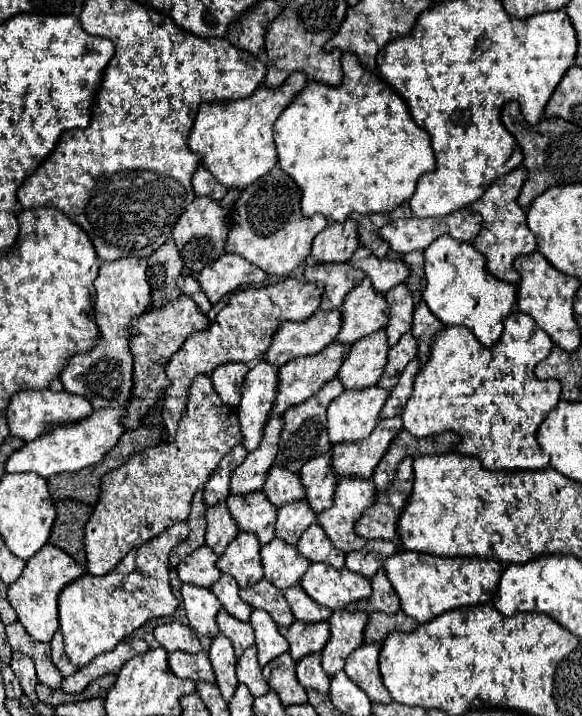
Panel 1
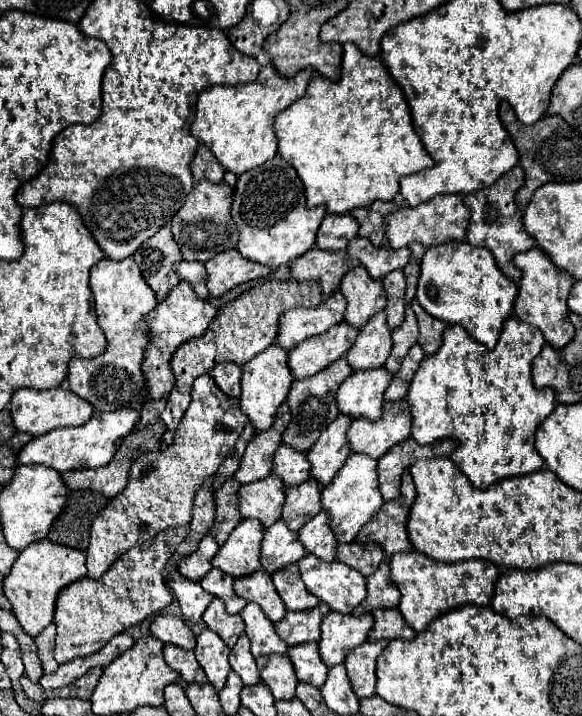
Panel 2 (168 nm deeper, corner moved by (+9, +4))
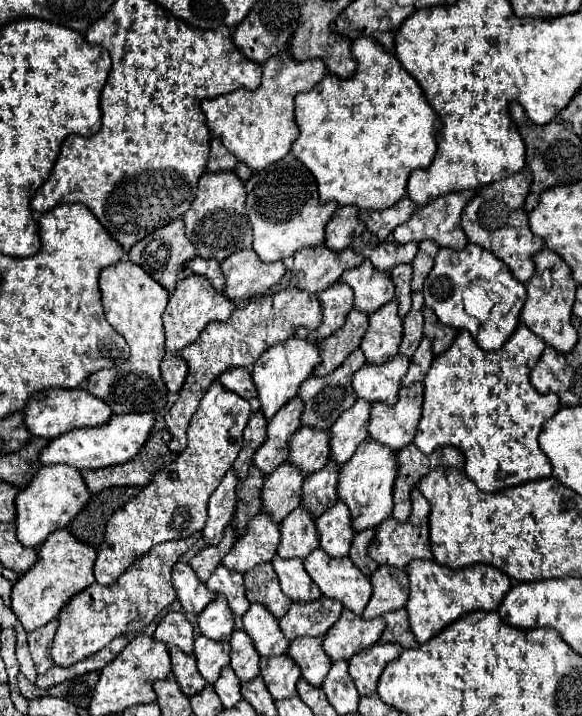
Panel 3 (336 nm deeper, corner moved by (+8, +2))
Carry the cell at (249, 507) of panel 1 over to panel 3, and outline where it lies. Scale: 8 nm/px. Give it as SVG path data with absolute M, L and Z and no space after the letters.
M283 463L281 469L275 469L263 481L261 511L269 515L275 523L281 523L293 509L299 507L303 481L305 477L293 465Z

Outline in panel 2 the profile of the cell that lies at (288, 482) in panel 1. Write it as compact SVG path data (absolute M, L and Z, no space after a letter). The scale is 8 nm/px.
M280 445L274 453L274 471L282 481L290 485L300 485L310 479L310 461L304 451L294 451L294 447Z

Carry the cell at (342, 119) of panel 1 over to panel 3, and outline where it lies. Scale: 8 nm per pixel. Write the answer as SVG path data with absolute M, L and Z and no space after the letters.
M369 37L351 43L351 55L357 61L353 77L339 79L325 75L311 91L295 97L295 121L299 137L293 141L293 155L313 173L321 203L337 203L339 207L355 205L361 211L381 211L405 195L405 185L415 169L427 169L435 155L433 133L439 127L435 111L425 99L419 83L401 67L393 53L381 49Z

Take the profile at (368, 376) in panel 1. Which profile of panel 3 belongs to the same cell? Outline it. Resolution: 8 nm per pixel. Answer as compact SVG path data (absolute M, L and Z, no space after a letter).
M389 301L369 317L369 329L359 347L367 363L387 363L395 357L401 333L403 327L397 315L397 301Z

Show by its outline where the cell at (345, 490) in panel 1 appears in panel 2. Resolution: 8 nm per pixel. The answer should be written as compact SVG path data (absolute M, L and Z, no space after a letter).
M350 453L342 469L336 473L332 483L328 483L322 489L322 507L330 515L330 525L336 533L338 543L350 543L354 541L354 535L380 511L384 499L378 491L378 473L376 473L376 459L370 459L368 455Z

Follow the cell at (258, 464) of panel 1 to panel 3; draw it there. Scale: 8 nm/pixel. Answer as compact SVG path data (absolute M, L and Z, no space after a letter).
M293 397L269 421L267 439L253 455L253 467L257 467L263 475L273 473L279 465L283 465L287 461L287 455L289 455L287 441L301 427L299 425L301 411L303 411L303 407L299 403L299 397Z

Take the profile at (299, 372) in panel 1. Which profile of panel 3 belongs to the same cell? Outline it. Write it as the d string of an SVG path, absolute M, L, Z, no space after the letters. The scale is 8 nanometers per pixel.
M353 309L347 315L341 329L337 329L333 335L329 335L327 339L317 343L321 363L315 367L313 375L323 377L323 375L335 371L347 359L347 355L359 347L367 327L369 327L369 317L359 313L357 309Z

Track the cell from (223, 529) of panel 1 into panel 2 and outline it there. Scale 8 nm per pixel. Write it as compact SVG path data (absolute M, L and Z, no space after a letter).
M230 477L220 489L216 489L216 521L210 529L210 535L216 537L220 545L226 543L232 529L242 521L238 511L238 487L242 487L234 477Z

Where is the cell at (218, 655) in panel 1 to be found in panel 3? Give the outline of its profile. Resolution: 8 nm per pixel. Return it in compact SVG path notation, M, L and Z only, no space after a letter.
M199 635L195 639L193 655L197 659L197 669L211 685L219 679L221 669L229 665L229 653L231 653L229 643L211 641L205 635Z

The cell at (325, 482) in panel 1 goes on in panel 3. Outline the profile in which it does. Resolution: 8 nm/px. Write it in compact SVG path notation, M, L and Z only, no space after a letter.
M355 401L351 409L347 409L329 429L329 449L331 461L343 465L359 447L361 441L367 439L367 417L371 405L367 401Z

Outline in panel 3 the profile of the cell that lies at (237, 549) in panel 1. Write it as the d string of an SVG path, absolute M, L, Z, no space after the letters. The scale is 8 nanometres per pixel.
M259 513L249 521L247 533L239 537L233 549L223 557L223 565L231 571L247 573L253 567L271 561L277 545L279 545L277 523L265 517L265 513Z

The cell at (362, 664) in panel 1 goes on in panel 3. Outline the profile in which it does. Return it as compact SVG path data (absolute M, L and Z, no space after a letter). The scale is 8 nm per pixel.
M375 643L369 649L357 653L349 661L349 675L353 677L359 695L371 695L377 689L377 679L385 665L399 657L403 651L401 645L395 643Z

